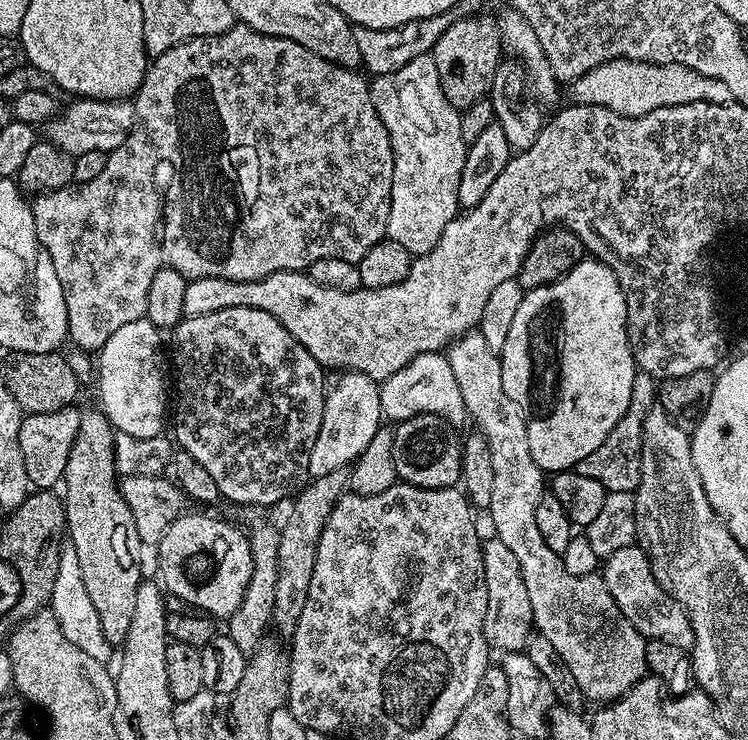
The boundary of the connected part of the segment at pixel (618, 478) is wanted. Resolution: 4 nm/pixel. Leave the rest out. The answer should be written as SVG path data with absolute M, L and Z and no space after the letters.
M637 371L634 378L634 390L630 390L630 406L622 418L618 418L618 426L606 434L606 442L594 450L594 454L586 454L582 462L574 469L578 474L584 474L600 482L607 493L635 493L640 481L640 451L642 450L642 430L646 414L658 404L658 381L656 377Z

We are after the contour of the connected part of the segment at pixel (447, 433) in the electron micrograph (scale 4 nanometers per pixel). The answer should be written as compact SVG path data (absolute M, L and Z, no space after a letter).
M422 414L395 425L394 466L397 477L405 484L419 488L454 488L460 484L462 454L464 446L462 436L453 425L444 421L441 416Z

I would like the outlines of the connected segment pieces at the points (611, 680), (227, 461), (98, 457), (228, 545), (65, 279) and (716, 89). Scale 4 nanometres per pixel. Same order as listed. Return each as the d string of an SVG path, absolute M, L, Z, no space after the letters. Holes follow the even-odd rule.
M473 330L459 336L457 340L453 340L446 349L446 355L450 362L450 370L454 370L454 378L458 378L458 390L462 390L462 402L464 403L464 411L469 417L476 419L475 427L488 439L490 446L490 459L494 466L494 490L490 497L490 506L487 511L492 515L492 528L495 539L506 542L506 547L513 552L514 558L518 558L520 569L522 570L522 580L526 582L526 592L530 594L530 604L532 606L532 620L538 629L539 635L546 638L546 642L550 642L550 646L554 646L554 650L558 650L558 658L562 658L562 662L566 662L566 666L572 675L571 683L576 684L576 688L588 700L593 700L596 706L604 706L609 702L620 699L621 696L634 687L639 680L643 680L648 672L648 663L646 662L646 654L644 646L645 637L638 634L638 630L634 630L634 626L630 626L630 622L622 614L622 610L618 610L618 602L614 602L614 598L610 598L610 590L606 590L603 575L593 574L591 576L575 576L574 574L566 574L566 570L562 566L562 558L559 552L550 550L550 546L546 546L546 542L542 542L542 534L538 531L538 521L534 518L534 506L538 502L538 498L546 495L546 474L538 466L538 462L534 462L534 454L530 454L530 442L526 434L526 412L521 405L516 404L510 398L510 394L506 394L506 390L502 390L502 366L500 365L499 355L490 350L490 345L486 342L486 338L482 338L479 330Z
M234 306L230 310L214 310L214 314L187 317L176 325L171 336L172 368L170 364L170 372L171 375L172 372L176 375L176 384L174 380L175 443L183 451L190 453L210 474L210 478L214 478L220 495L225 501L233 500L236 504L276 504L279 500L286 499L287 501L293 494L299 493L310 479L308 474L310 450L322 426L322 410L326 391L326 372L322 365L292 337L290 330L286 330L282 322L278 322L278 318L274 318L274 314L266 314L266 310L254 310L246 306Z
M81 411L78 436L74 438L74 446L70 446L70 458L66 458L66 470L62 481L64 522L70 546L74 554L78 554L82 582L86 582L86 594L90 594L90 602L94 602L94 611L98 614L98 622L102 622L102 632L106 634L106 642L120 646L123 645L126 634L130 634L130 621L134 618L134 598L138 598L138 590L142 583L140 577L142 545L134 516L124 501L121 485L118 483L118 473L114 466L116 432L103 411L95 411Z
M185 511L168 526L164 537L158 545L160 551L160 577L159 583L168 596L182 598L188 604L194 604L202 612L217 621L227 621L229 616L238 610L242 602L242 594L246 594L246 586L250 582L252 573L252 551L246 532L227 524L224 520L215 520L212 516L203 516L200 512ZM199 552L208 552L210 559L216 563L216 569L209 580L196 585L184 573L183 564L188 556L196 556Z
M233 26L217 36L199 36L193 40L182 42L166 54L155 57L149 63L148 73L144 76L142 86L134 97L134 107L136 110L136 123L132 132L114 151L108 153L106 167L98 178L81 180L67 184L65 188L59 188L53 192L41 192L31 201L32 213L34 214L34 226L38 234L38 242L50 254L50 262L54 262L54 274L58 274L58 282L62 282L62 290L66 298L66 318L68 319L68 340L76 343L80 347L79 351L84 354L96 354L102 346L106 346L106 338L118 330L118 326L126 326L126 322L145 319L144 311L146 310L146 294L150 290L150 282L154 282L154 274L163 268L173 268L178 270L188 280L197 280L198 278L226 278L227 280L237 280L246 282L247 280L261 280L275 272L304 272L311 264L318 262L318 258L342 258L351 264L359 264L360 259L374 246L378 241L385 239L388 235L388 215L390 214L390 194L392 193L392 183L394 182L394 150L390 146L390 134L386 134L386 126L382 126L382 118L378 118L378 110L372 101L372 90L369 81L360 77L359 71L351 68L343 68L340 64L330 62L310 50L306 46L298 46L290 38L281 36L271 36L262 34L253 28L243 26Z
M611 60L571 81L571 99L578 104L593 104L614 110L623 116L650 114L659 108L669 108L690 102L727 104L732 100L726 82L698 74L681 64L651 64L645 60Z

